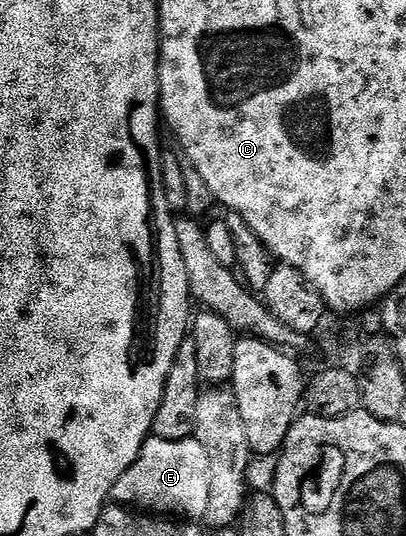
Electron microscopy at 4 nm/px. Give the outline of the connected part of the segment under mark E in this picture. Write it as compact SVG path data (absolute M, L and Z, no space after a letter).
M151 436L137 460L113 484L112 503L138 508L155 516L174 516L179 520L203 520L209 508L209 456L193 436L185 440L161 440Z

